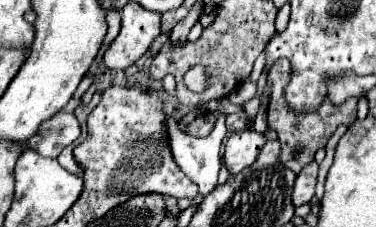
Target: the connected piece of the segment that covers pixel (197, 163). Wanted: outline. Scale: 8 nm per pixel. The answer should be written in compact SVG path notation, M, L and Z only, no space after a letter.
M224 115L218 117L214 131L208 137L190 137L182 133L174 119L166 119L166 129L170 135L170 149L178 167L198 185L200 195L208 195L218 185L220 147L226 135Z

